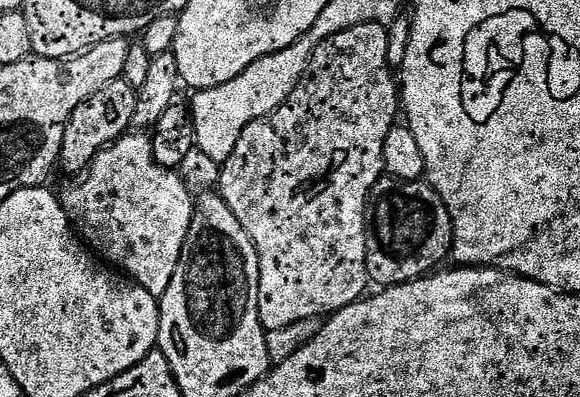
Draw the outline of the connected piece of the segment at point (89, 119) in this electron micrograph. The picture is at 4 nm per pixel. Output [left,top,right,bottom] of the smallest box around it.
[60,82,140,172]

